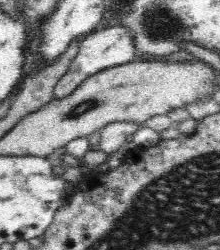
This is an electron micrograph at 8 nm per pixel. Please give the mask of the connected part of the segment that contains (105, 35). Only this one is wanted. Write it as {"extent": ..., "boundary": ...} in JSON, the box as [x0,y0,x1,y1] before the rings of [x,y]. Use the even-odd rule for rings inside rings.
{"extent":[53,25,137,100],"boundary":[[[121,25],[87,34],[86,39],[82,41],[80,53],[76,55],[76,59],[71,62],[69,73],[66,73],[64,78],[58,81],[56,89],[54,89],[53,92],[53,99],[61,100],[62,98],[74,93],[74,91],[76,91],[76,89],[80,87],[88,77],[99,73],[99,71],[102,71],[103,69],[126,62],[132,62],[136,58],[137,52],[135,51],[131,35],[129,31],[127,31],[125,27],[121,27]]]}

